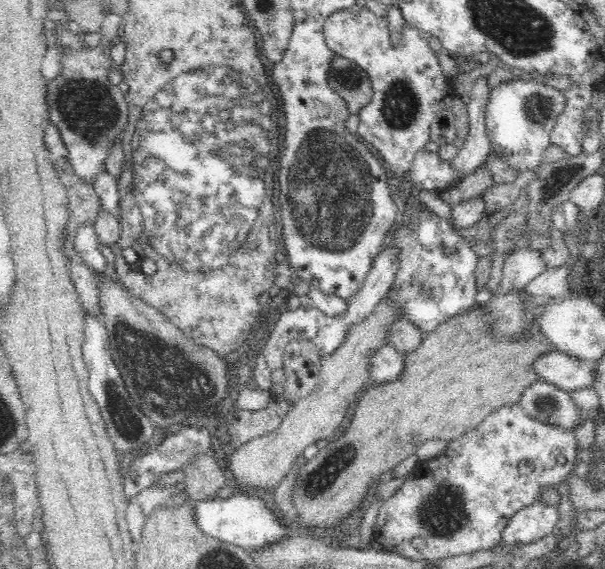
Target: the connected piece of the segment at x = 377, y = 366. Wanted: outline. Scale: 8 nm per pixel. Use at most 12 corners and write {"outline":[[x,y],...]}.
{"outline":[[389,343],[369,357],[374,383],[395,381],[405,356]]}

